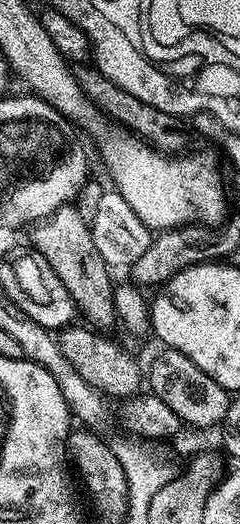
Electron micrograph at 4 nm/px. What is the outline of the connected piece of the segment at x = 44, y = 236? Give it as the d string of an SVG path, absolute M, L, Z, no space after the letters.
M75 206L58 208L48 220L41 220L34 225L31 236L34 251L41 253L45 262L53 266L53 274L61 278L65 290L73 298L76 309L88 316L90 327L96 330L109 330L105 328L116 327L117 317L113 294L115 284L111 280L112 269L108 267L100 251L93 244L93 234L88 217L82 216Z

